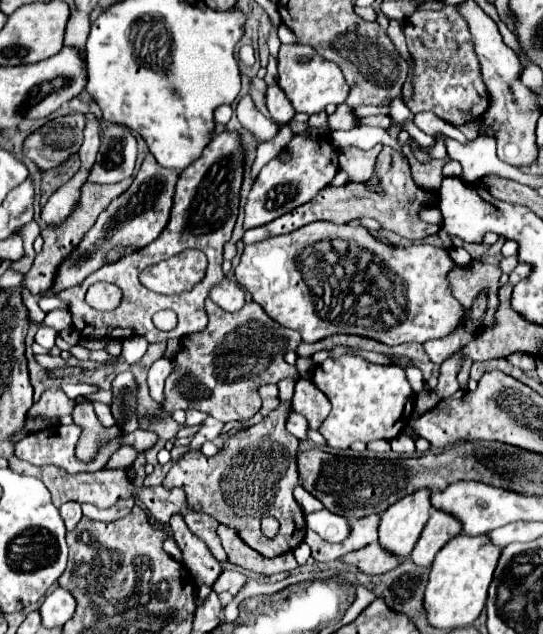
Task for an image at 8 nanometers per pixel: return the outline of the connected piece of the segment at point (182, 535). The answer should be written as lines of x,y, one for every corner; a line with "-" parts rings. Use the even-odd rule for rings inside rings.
175,515
169,521
173,529
173,539
177,541
179,549
183,551
183,565
189,569
189,573
203,585
213,587
217,577
221,575
219,561
209,553
205,543
197,539
185,525
183,515

